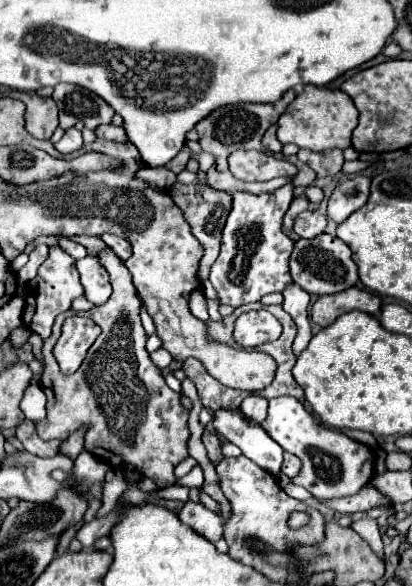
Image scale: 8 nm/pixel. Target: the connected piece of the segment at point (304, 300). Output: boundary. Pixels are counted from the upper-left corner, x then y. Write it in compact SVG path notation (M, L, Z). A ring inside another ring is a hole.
M292 285L288 289L284 289L284 301L282 301L282 309L294 319L296 327L298 327L298 335L294 339L294 353L300 355L300 351L306 349L308 341L312 339L310 333L310 321L308 321L308 293L304 289L300 289L298 285Z

